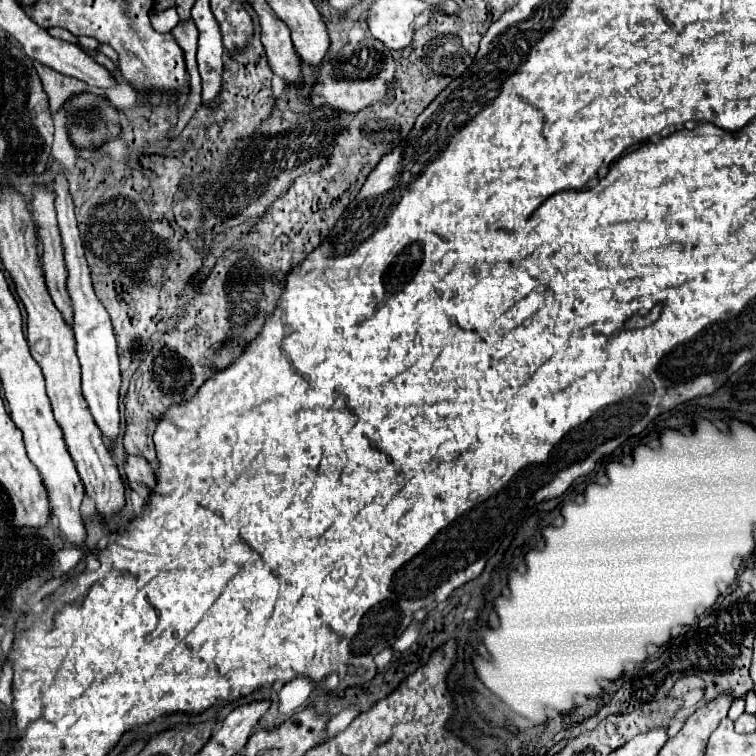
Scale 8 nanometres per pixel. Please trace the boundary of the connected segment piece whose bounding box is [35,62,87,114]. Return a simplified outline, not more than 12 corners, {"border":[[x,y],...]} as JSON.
{"border":[[35,62],[53,114],[85,82],[59,74]]}

